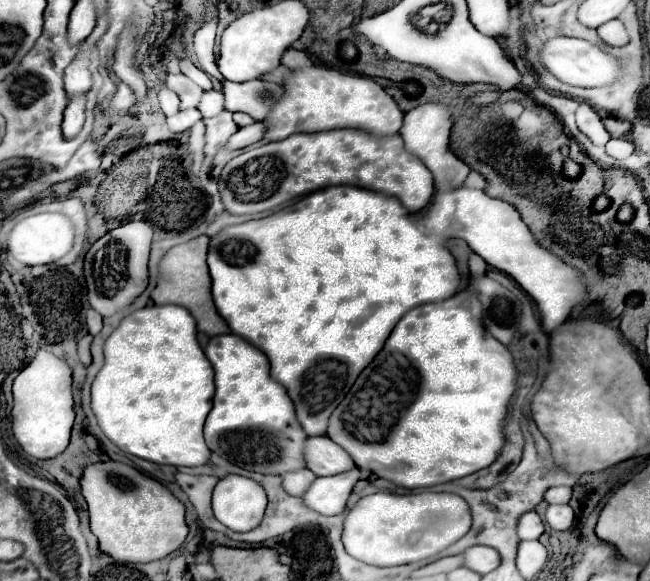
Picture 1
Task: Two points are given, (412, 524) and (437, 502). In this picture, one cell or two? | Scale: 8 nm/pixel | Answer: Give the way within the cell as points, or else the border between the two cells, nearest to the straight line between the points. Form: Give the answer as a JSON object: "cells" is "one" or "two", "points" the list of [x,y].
{"cells":"one","points":[[429,520]]}

